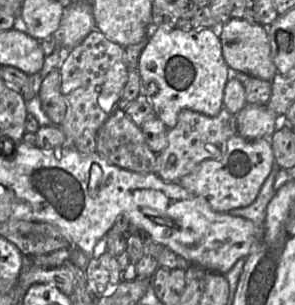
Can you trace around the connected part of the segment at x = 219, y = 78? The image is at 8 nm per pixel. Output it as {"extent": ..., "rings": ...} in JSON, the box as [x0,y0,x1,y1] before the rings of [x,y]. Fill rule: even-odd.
{"extent":[138,27,231,129],"rings":[[[153,27],[141,52],[138,70],[142,94],[149,99],[156,117],[168,129],[176,126],[183,109],[217,116],[223,108],[225,86],[231,77],[231,69],[223,57],[219,31],[211,28],[182,31]]]}

